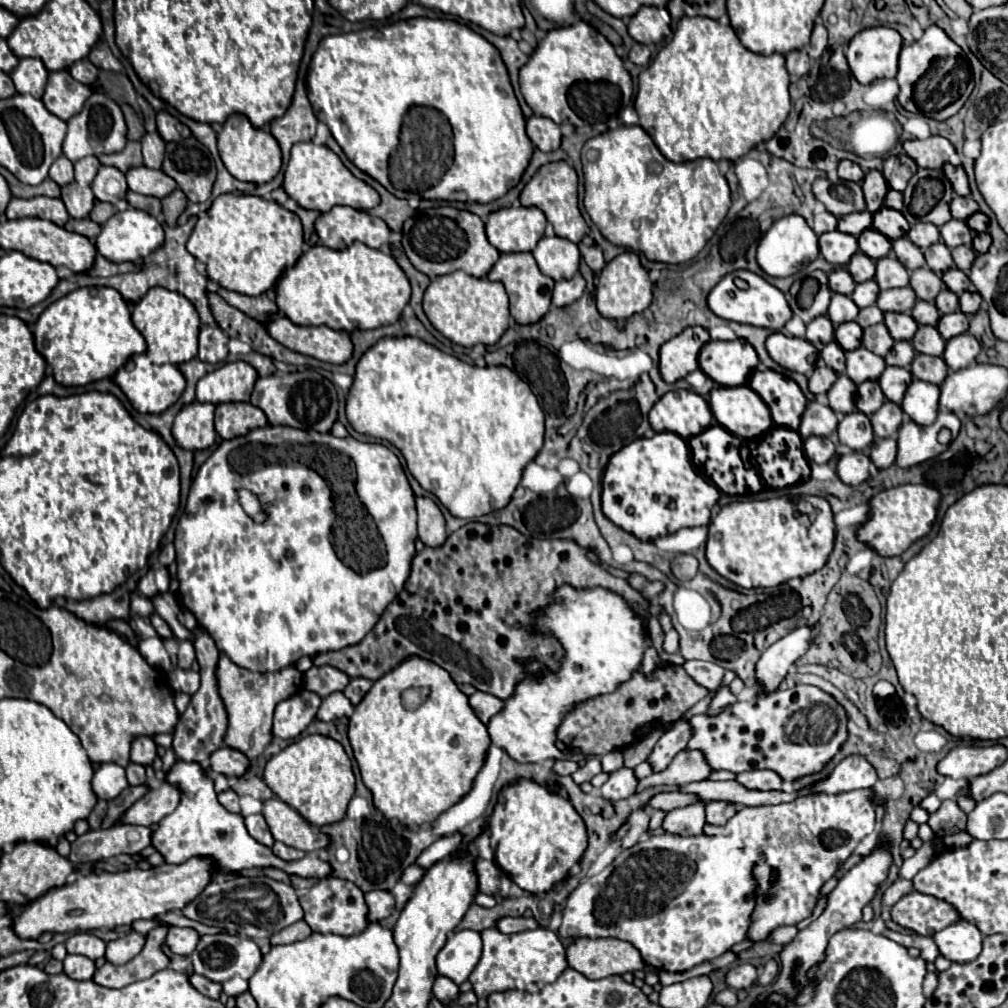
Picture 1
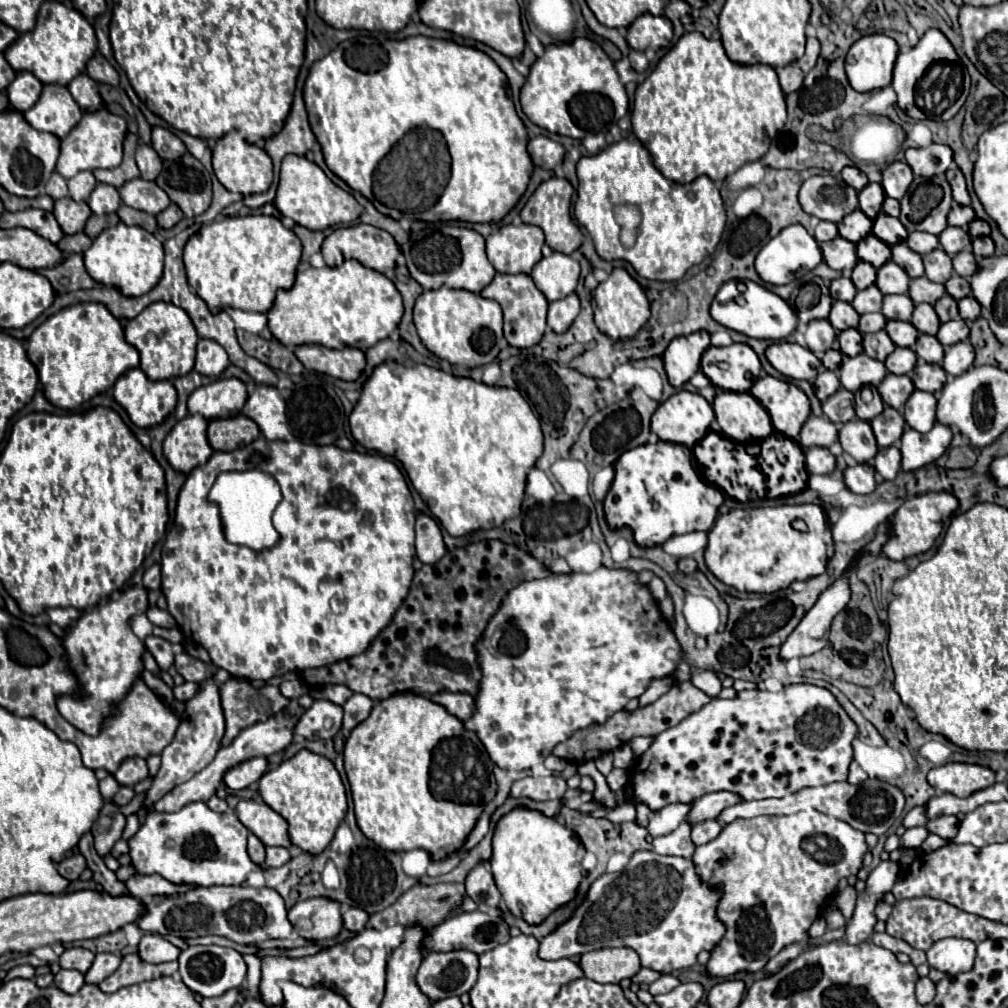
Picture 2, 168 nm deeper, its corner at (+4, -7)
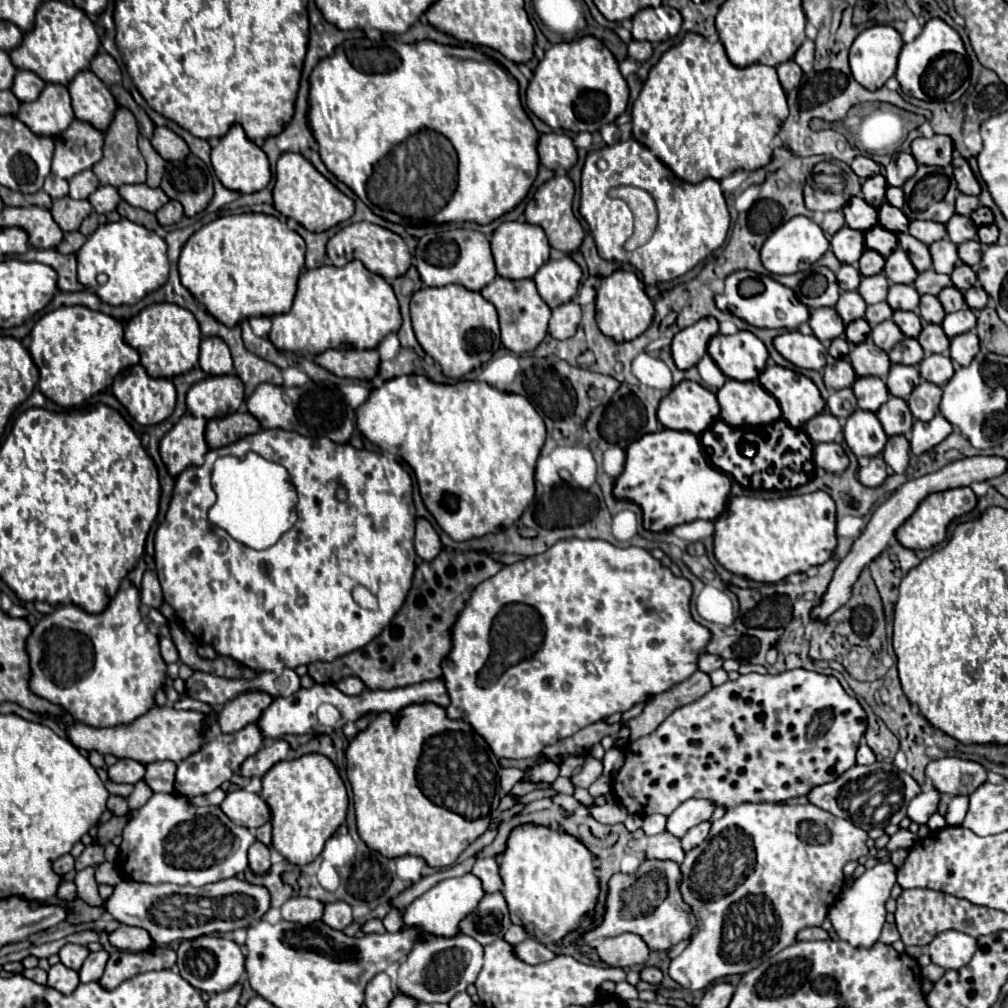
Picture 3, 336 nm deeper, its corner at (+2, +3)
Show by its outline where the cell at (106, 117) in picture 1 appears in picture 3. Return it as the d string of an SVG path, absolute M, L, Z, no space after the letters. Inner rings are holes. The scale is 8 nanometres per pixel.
M73 120L63 134L53 138L53 142L55 154L51 174L55 174L55 178L69 180L103 158L103 132L81 120Z

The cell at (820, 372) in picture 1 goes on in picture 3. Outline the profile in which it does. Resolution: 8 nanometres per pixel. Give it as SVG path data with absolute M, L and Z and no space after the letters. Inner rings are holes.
M841 358L841 360L835 360L833 364L825 366L823 380L825 380L825 386L829 392L843 390L855 382L855 370L851 370L851 362Z

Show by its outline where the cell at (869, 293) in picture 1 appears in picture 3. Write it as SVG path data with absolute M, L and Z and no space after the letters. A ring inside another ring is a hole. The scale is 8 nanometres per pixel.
M875 274L875 276L863 276L857 292L863 296L867 304L877 304L887 298L889 290L889 280L885 274Z

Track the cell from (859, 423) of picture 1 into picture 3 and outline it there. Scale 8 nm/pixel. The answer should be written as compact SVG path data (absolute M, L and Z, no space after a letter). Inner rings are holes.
M855 410L845 424L845 440L855 456L879 456L885 448L887 434L873 412Z

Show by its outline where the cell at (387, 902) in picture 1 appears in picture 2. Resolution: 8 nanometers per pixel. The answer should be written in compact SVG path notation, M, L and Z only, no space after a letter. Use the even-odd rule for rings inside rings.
M347 908L343 912L343 926L351 932L361 932L369 922L369 912L363 908Z

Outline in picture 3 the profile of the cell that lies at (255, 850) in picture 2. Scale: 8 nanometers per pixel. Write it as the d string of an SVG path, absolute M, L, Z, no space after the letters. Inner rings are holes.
M255 842L249 848L249 868L253 874L267 874L267 870L271 870L271 856L269 856L269 848L261 842Z

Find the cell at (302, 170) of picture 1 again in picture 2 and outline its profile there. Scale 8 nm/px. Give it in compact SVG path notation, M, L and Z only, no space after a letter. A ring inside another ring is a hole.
M287 154L283 158L275 206L283 216L289 216L297 224L311 230L325 230L335 224L351 224L363 212L363 206L347 190L333 184L333 180L327 178L327 174L315 162L297 154Z

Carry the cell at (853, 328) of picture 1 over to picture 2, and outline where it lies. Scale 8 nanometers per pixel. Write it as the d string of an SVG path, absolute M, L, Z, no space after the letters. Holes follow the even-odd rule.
M849 328L845 332L839 334L839 346L841 346L841 352L847 354L847 356L857 356L859 352L863 352L863 346L861 346L861 334L855 330L855 328Z

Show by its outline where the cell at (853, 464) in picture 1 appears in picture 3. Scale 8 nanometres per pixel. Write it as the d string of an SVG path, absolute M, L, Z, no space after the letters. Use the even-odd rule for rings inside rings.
M881 456L871 458L867 466L859 468L859 480L861 480L861 484L865 484L869 488L881 486L885 482L885 478L887 478L887 464Z

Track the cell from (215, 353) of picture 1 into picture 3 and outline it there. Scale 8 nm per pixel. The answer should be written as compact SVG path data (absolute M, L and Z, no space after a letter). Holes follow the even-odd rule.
M203 338L199 366L207 376L225 376L233 372L233 360L227 344L221 338Z

